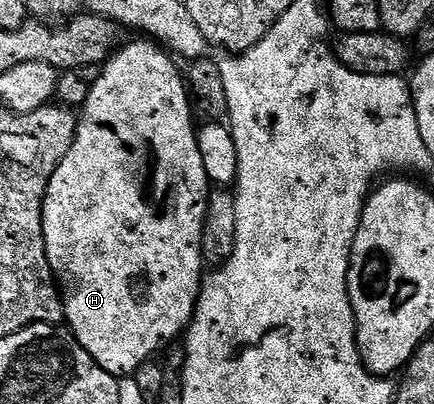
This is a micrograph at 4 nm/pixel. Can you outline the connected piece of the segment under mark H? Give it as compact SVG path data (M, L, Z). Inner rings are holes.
M144 40L148 42L132 42L121 45L116 53L103 63L100 75L98 76L98 84L94 84L94 88L90 88L90 96L84 101L84 105L78 114L78 124L76 135L74 136L73 146L66 156L58 164L57 170L50 176L49 187L46 188L44 207L42 208L42 232L45 236L46 260L49 261L52 269L53 279L58 283L58 289L64 300L64 317L66 319L67 329L78 344L82 344L82 348L86 348L86 352L90 352L90 356L102 368L106 368L106 372L110 372L116 378L123 379L135 375L136 370L142 363L149 361L160 349L163 351L169 344L175 343L176 338L185 333L188 329L188 323L192 321L192 314L196 310L196 302L200 298L200 288L206 277L206 263L204 261L204 253L202 252L202 232L204 231L204 217L206 216L206 204L208 203L208 195L210 193L210 181L203 168L202 155L199 152L199 140L197 138L197 127L192 127L192 118L194 119L194 107L190 101L190 95L186 85L185 75L178 67L172 63L173 55L165 52L155 41Z

